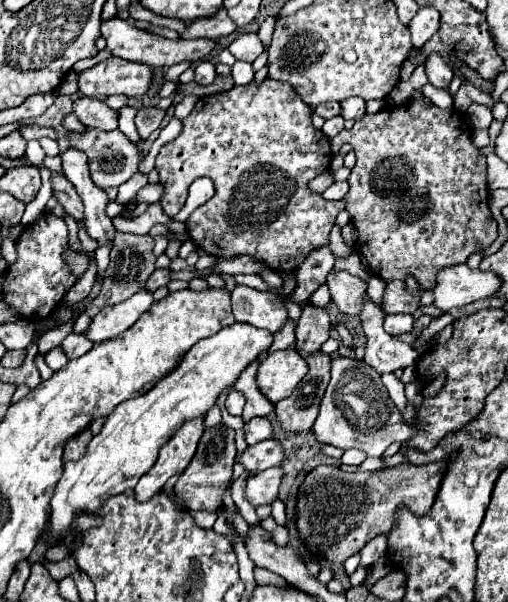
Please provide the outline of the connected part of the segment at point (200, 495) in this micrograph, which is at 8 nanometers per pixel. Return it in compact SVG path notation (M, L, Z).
M223 423L207 429L199 439L197 453L189 467L179 475L175 483L175 493L195 511L217 511L223 507L223 495L233 479L233 461L235 461L235 431Z

